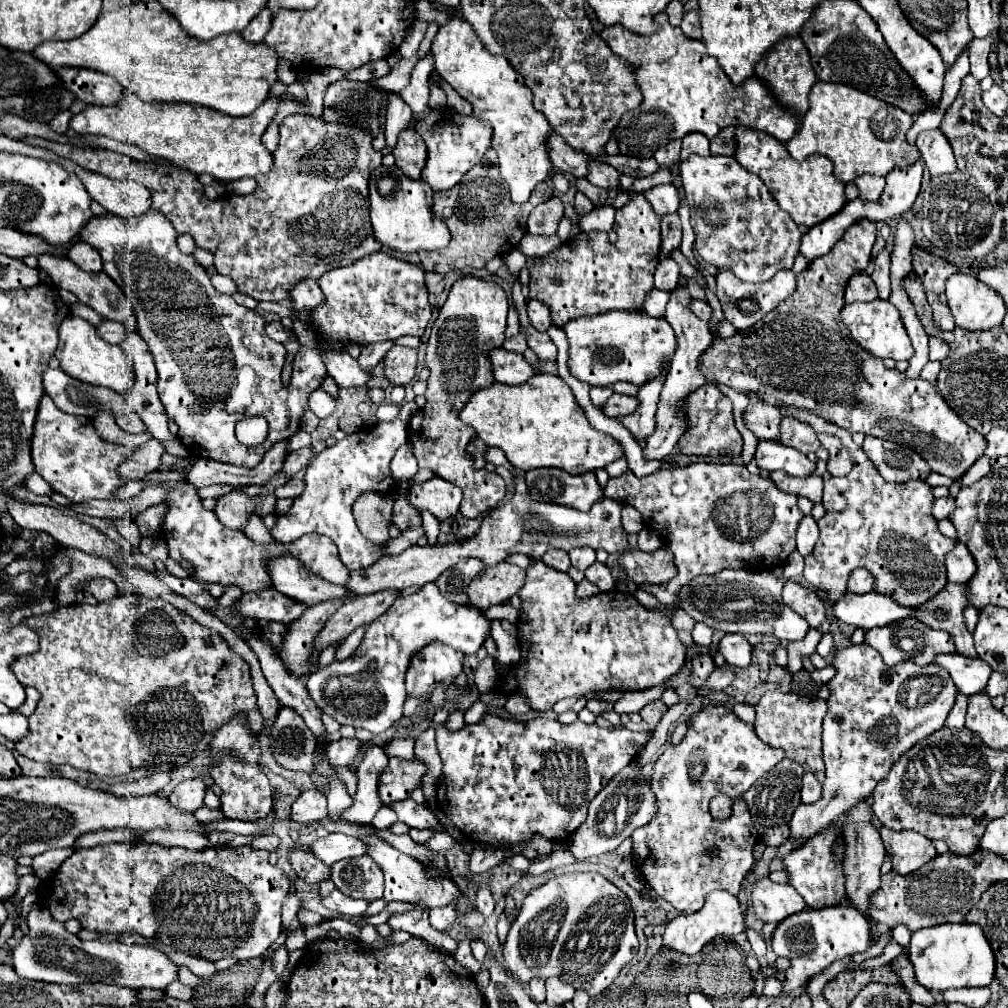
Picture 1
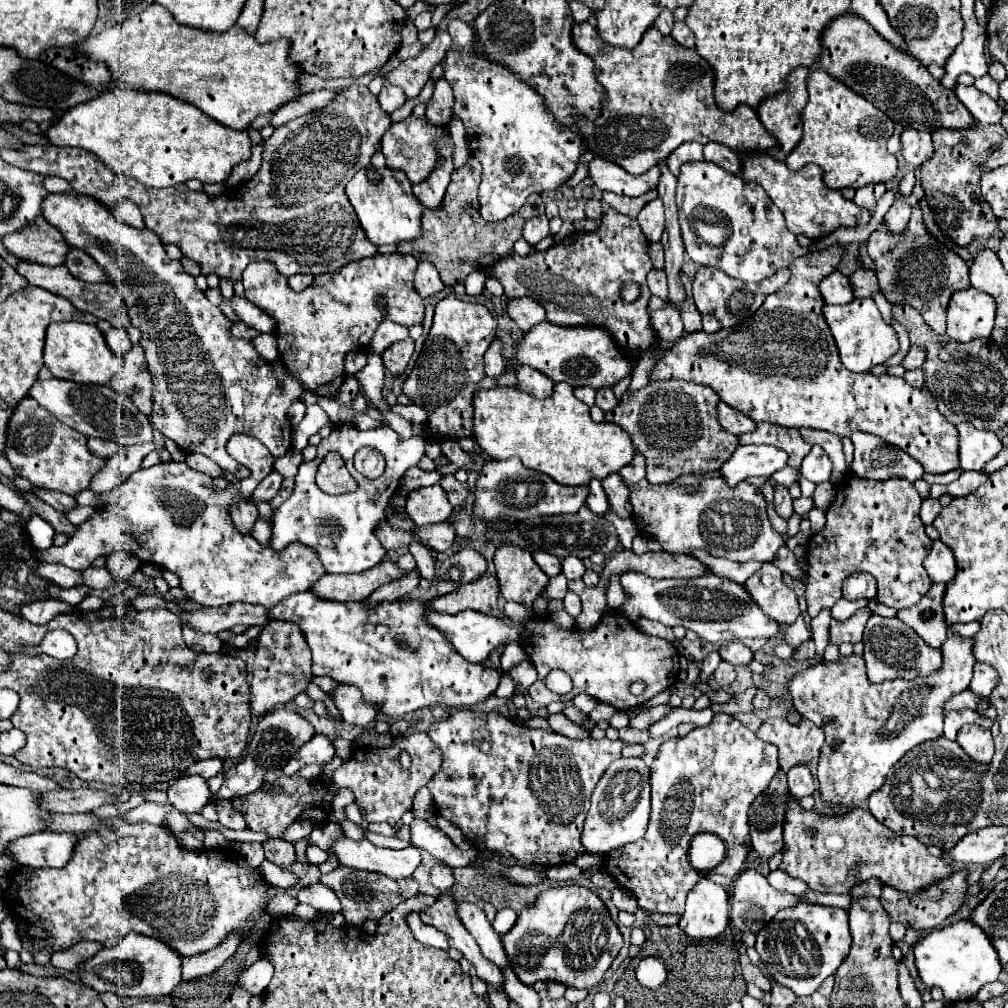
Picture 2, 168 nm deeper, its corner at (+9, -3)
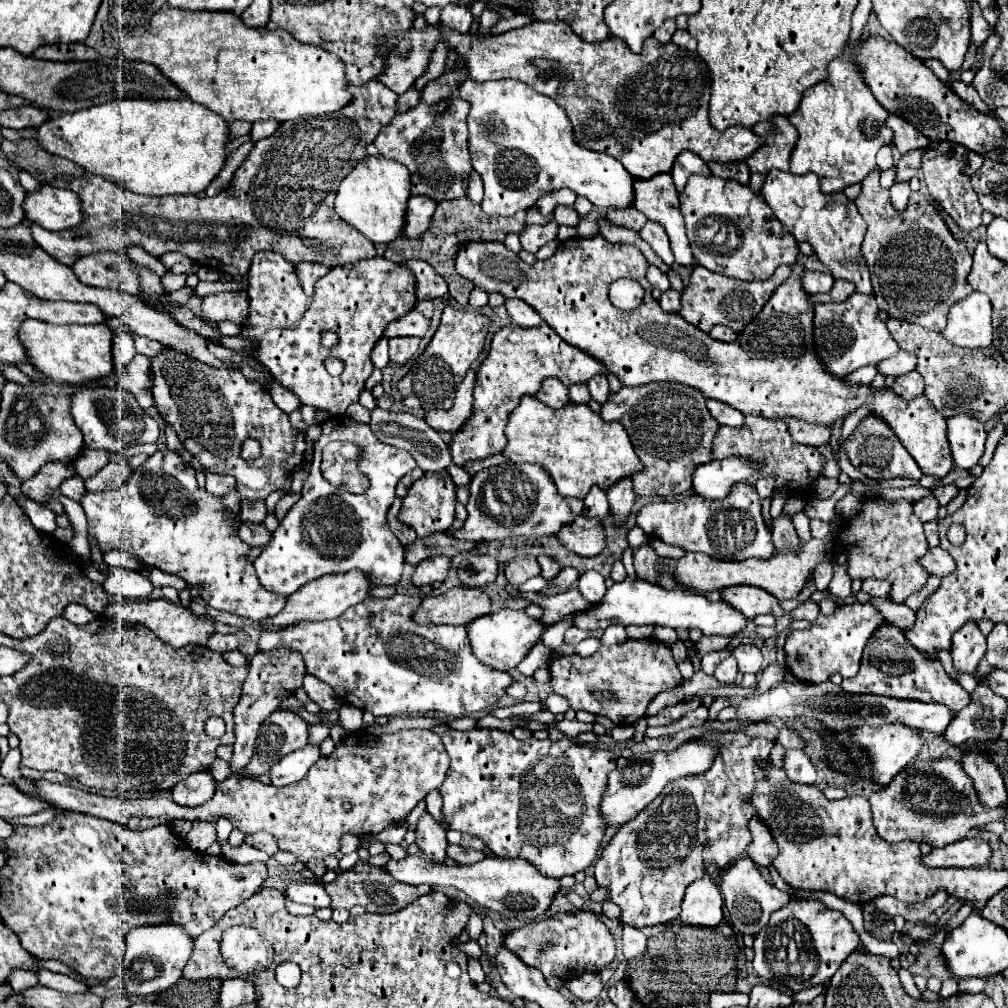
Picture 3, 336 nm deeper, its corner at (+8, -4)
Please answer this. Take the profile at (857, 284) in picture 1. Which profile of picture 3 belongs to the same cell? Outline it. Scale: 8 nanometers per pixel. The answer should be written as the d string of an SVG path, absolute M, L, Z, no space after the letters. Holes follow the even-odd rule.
M802 272L802 288L806 294L818 294L818 292L828 292L834 284L834 278L826 272Z

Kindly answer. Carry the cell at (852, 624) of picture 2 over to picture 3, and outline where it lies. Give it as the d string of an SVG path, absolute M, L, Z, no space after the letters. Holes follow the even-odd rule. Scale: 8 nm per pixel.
M848 604L838 606L832 614L818 614L818 620L806 630L794 630L784 646L786 668L800 680L808 684L820 684L830 680L832 674L852 678L858 674L862 650L870 636L884 624L884 616L872 604ZM808 668L808 670L806 670Z

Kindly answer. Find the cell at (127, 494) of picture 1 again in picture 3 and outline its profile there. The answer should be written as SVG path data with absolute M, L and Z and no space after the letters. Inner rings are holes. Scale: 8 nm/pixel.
M74 476L74 478L68 478L62 482L60 486L60 492L72 500L80 500L84 494L86 494L86 488L84 488L84 480L80 476Z

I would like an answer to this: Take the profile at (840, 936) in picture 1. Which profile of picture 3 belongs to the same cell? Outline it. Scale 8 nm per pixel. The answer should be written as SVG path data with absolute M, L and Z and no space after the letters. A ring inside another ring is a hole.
M792 898L790 904L786 904L784 908L780 908L778 912L774 912L770 916L770 922L766 924L766 928L762 928L762 932L756 934L754 940L754 970L756 974L768 982L768 984L782 984L792 992L800 992L808 986L816 986L816 984L826 984L834 972L840 968L840 964L846 960L846 956L850 956L854 950L860 948L860 936L858 932L852 928L852 924L838 912L838 910L830 910L826 908L820 900L798 900Z

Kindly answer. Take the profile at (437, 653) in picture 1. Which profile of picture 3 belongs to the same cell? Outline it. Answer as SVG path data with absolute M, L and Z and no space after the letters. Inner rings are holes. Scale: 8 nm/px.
M396 594L392 598L366 598L362 604L356 604L354 608L348 608L340 618L334 618L334 620L324 620L324 622L302 622L302 624L296 624L296 626L290 626L290 628L284 628L280 632L266 632L262 630L260 632L260 640L258 640L258 646L260 650L276 650L276 648L288 648L288 650L294 650L294 652L300 652L302 658L304 658L304 664L306 664L306 672L316 676L318 680L326 682L334 692L336 696L344 702L344 704L350 704L350 706L356 706L364 712L372 712L374 716L394 716L394 714L420 714L420 712L444 712L448 716L456 716L456 718L462 718L462 716L470 716L474 712L480 712L480 710L486 710L486 708L492 708L504 694L506 694L506 688L514 684L512 676L508 672L500 672L500 670L494 670L486 664L482 664L472 652L470 652L470 640L468 640L468 632L464 626L418 626L414 620L412 620L412 612L418 608L420 604L420 598L418 596L404 596L404 594Z

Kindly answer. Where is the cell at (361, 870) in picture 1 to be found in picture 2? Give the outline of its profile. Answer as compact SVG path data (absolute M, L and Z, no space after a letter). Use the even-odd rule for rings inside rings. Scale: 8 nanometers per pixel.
M337 867L335 871L323 875L321 883L331 887L337 893L337 897L341 899L341 905L343 905L345 923L349 923L353 927L363 927L363 923L369 919L379 923L381 915L389 913L393 907L397 907L405 899L419 893L415 879L395 881L395 879L389 879L387 875L377 875L373 871L359 871L359 869L351 869L351 867Z

